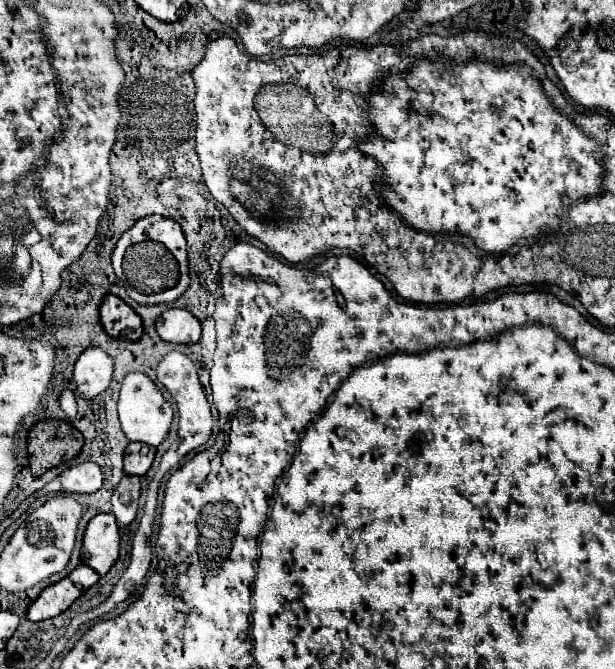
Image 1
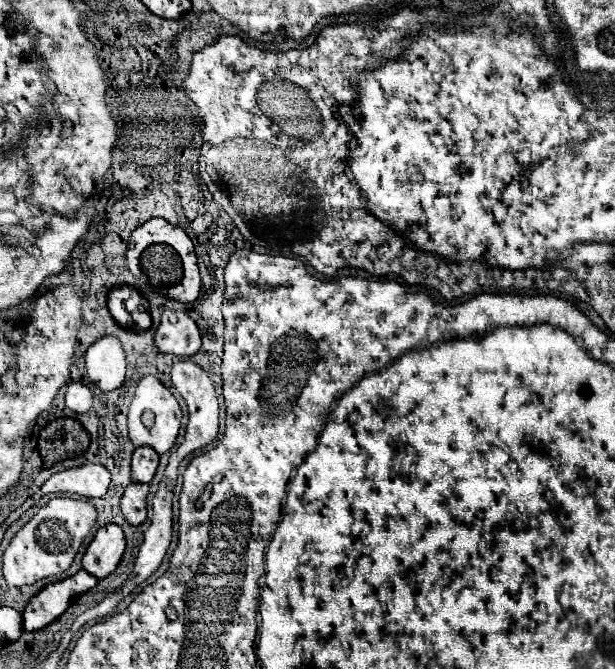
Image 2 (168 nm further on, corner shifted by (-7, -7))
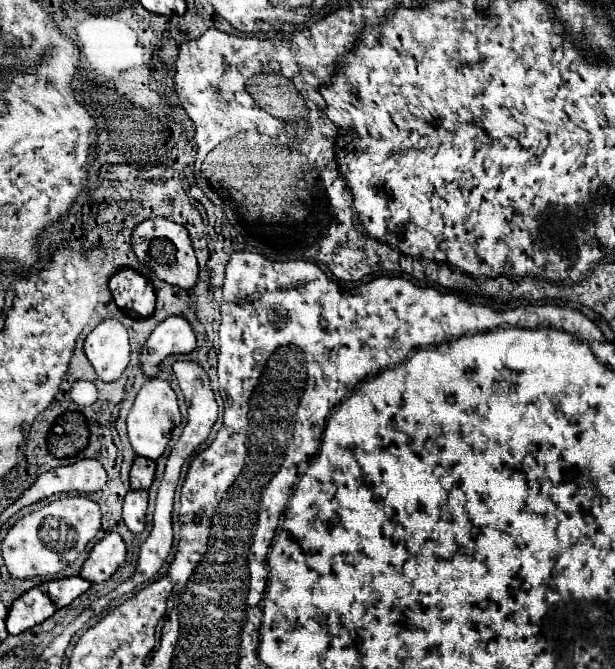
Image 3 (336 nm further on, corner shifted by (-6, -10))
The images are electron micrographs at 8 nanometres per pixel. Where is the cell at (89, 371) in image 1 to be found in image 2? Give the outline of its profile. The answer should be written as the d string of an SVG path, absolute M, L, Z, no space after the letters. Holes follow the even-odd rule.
M115 337L95 341L85 355L89 381L101 391L115 391L125 379L125 353Z

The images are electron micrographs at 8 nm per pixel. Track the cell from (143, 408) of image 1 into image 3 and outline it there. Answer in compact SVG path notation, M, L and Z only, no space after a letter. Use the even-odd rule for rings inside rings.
M154 378L152 382L146 380L140 392L136 394L134 406L128 414L128 438L130 438L134 452L142 458L158 460L164 448L168 446L170 434L174 428L172 420L180 420L180 410L178 410L178 400L176 400L174 390L170 388L166 380L160 380L160 378Z

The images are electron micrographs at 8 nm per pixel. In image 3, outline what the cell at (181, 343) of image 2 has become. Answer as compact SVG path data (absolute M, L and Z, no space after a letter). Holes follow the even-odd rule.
M170 316L154 328L140 350L140 368L146 378L156 378L162 360L170 354L188 354L196 348L196 336L182 316Z

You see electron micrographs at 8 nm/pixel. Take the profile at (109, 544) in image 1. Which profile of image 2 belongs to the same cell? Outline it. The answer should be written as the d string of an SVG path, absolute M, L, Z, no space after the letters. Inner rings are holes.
M103 525L97 529L93 541L87 547L83 557L83 569L95 575L97 579L113 573L125 553L125 535L119 525Z

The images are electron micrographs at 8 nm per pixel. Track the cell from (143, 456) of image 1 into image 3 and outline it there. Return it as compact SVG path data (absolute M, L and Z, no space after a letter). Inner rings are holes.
M136 456L132 470L130 470L130 486L134 490L148 490L154 480L154 470L156 470L156 462Z

